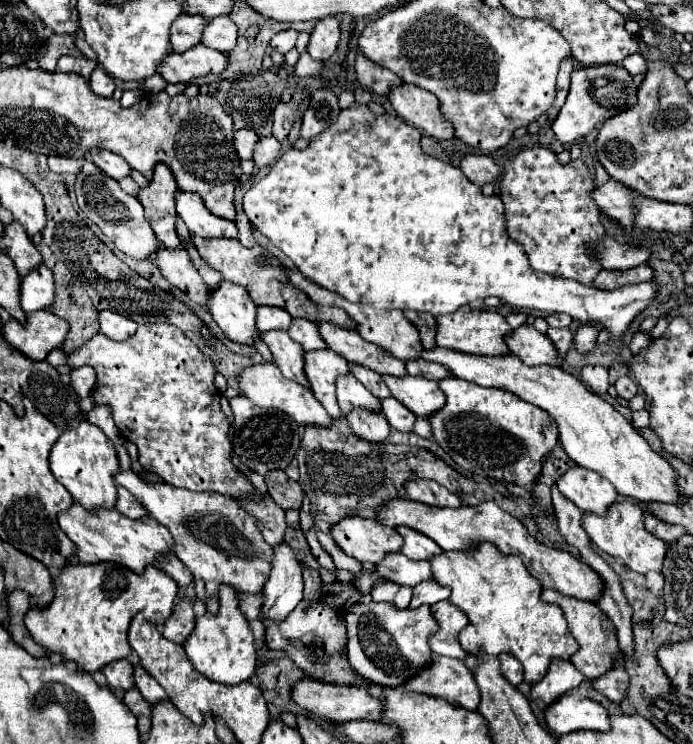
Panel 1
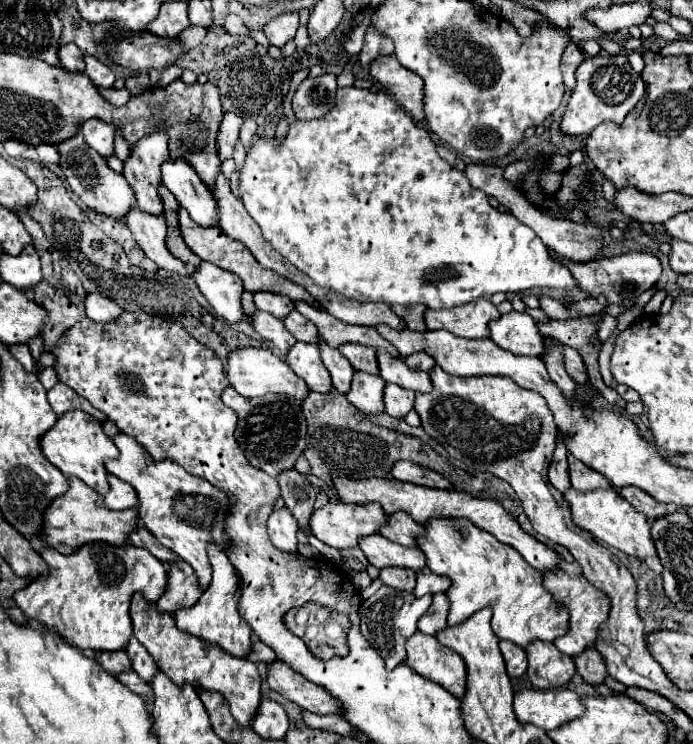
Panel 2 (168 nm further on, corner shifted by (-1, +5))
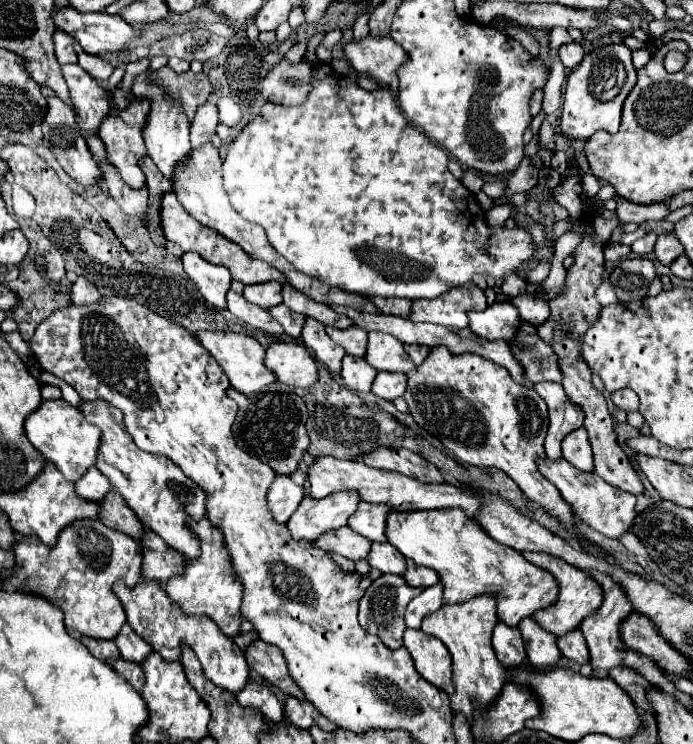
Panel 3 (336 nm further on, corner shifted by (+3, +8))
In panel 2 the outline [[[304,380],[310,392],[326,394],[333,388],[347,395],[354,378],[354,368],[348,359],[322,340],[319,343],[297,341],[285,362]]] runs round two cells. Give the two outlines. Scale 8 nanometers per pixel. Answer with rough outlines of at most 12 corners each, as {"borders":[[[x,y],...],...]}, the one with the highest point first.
{"borders":[[[319,340],[333,388],[347,395],[354,368],[338,349]],[[297,341],[285,363],[310,392],[333,389],[319,343]]]}

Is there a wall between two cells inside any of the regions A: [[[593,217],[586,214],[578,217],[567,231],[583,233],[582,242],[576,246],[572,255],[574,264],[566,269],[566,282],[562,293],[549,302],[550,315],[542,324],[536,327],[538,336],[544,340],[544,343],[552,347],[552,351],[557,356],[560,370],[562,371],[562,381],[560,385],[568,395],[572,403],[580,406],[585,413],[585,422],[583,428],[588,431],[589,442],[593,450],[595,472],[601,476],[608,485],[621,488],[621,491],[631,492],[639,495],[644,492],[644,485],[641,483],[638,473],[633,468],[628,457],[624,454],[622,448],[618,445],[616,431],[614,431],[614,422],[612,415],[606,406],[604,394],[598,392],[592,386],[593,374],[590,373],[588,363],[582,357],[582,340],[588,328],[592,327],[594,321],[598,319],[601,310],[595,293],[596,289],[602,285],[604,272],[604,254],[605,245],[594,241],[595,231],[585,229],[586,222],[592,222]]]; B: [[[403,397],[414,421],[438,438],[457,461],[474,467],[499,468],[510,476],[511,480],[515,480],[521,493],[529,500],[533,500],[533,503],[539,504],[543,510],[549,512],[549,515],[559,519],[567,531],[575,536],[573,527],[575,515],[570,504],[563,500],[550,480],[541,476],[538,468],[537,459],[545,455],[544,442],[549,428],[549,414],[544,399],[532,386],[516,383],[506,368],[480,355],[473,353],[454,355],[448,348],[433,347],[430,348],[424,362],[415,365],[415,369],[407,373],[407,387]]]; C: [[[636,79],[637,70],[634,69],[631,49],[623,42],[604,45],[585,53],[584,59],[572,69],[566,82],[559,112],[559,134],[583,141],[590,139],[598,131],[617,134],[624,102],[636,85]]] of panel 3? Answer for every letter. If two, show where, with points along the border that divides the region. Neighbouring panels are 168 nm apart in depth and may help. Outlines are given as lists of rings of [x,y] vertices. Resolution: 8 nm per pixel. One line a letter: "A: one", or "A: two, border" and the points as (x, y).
A: one
B: one
C: one

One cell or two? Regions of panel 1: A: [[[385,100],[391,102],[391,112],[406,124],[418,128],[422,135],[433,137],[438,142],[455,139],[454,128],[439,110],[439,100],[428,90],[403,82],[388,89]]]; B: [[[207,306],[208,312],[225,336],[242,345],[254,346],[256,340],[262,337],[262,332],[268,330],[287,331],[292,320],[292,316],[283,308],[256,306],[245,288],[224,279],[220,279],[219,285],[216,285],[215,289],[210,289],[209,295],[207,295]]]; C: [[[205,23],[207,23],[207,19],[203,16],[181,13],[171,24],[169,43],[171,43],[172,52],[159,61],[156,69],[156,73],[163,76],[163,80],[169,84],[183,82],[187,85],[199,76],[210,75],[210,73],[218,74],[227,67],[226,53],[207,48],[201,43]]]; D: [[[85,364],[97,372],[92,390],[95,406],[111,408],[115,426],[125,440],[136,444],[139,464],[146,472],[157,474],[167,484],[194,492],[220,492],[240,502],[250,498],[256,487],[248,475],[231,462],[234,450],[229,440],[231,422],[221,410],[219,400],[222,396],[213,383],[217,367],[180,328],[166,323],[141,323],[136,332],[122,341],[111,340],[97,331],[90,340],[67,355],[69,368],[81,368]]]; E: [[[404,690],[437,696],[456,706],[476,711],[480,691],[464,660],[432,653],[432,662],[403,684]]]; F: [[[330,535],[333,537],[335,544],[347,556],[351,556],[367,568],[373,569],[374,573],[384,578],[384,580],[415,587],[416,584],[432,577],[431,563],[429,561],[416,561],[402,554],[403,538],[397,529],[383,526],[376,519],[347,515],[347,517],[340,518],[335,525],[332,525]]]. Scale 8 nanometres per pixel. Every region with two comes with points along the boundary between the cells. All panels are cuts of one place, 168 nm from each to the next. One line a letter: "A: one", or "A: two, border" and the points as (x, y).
A: one
B: two, border (256, 306), (255, 326), (261, 332)
C: two, border (200, 43), (181, 52), (172, 51)
D: one
E: one
F: two, border (400, 551), (387, 553), (373, 568)

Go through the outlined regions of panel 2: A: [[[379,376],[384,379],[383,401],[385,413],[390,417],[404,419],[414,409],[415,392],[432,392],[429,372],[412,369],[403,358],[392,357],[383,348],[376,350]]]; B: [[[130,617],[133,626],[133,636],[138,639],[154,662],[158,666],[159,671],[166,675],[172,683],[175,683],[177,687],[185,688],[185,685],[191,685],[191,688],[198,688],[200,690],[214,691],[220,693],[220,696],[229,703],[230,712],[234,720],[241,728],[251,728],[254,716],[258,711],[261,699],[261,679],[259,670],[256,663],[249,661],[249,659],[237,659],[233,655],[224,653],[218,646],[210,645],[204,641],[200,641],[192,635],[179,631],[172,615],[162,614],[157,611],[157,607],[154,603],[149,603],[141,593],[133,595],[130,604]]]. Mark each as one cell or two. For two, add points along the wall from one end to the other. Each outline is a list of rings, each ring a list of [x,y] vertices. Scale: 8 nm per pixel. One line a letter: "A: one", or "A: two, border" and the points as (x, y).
A: two, border (385, 384), (392, 382), (414, 392)
B: one

